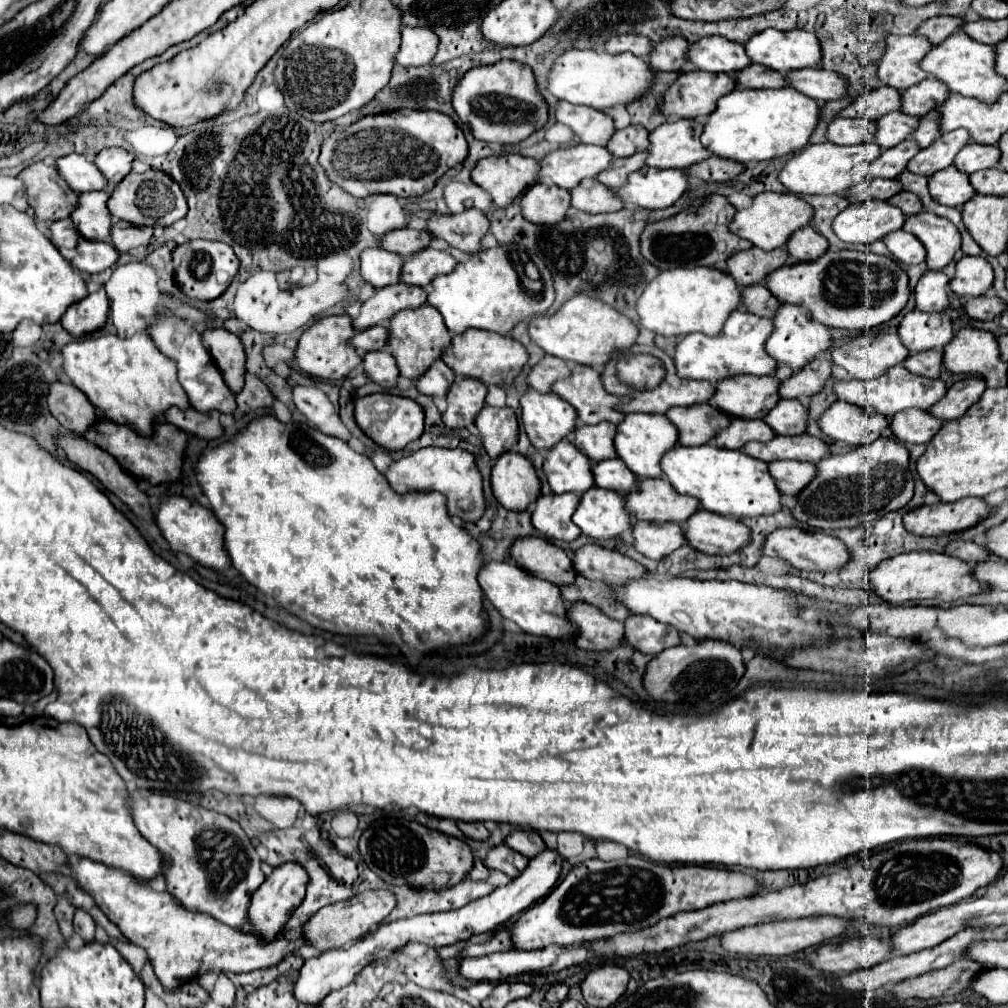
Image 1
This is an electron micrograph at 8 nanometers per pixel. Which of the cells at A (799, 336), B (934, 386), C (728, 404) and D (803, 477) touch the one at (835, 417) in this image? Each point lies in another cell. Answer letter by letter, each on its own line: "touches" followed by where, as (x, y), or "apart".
A: apart
B: touches (863, 408)
C: apart
D: apart

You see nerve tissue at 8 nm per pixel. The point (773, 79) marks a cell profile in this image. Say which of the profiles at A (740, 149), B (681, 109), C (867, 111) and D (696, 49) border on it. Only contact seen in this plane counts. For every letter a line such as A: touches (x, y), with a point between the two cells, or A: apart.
A: touches (760, 88)
B: touches (734, 82)
C: apart
D: touches (742, 68)

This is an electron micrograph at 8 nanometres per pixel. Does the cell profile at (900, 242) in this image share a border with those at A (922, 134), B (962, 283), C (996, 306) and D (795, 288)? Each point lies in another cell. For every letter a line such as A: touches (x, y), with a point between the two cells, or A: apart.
A: apart
B: apart
C: apart
D: touches (897, 261)

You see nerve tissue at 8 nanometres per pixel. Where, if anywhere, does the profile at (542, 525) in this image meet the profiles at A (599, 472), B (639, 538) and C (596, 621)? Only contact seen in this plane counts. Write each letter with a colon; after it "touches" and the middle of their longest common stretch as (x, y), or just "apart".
A: apart
B: apart
C: apart

